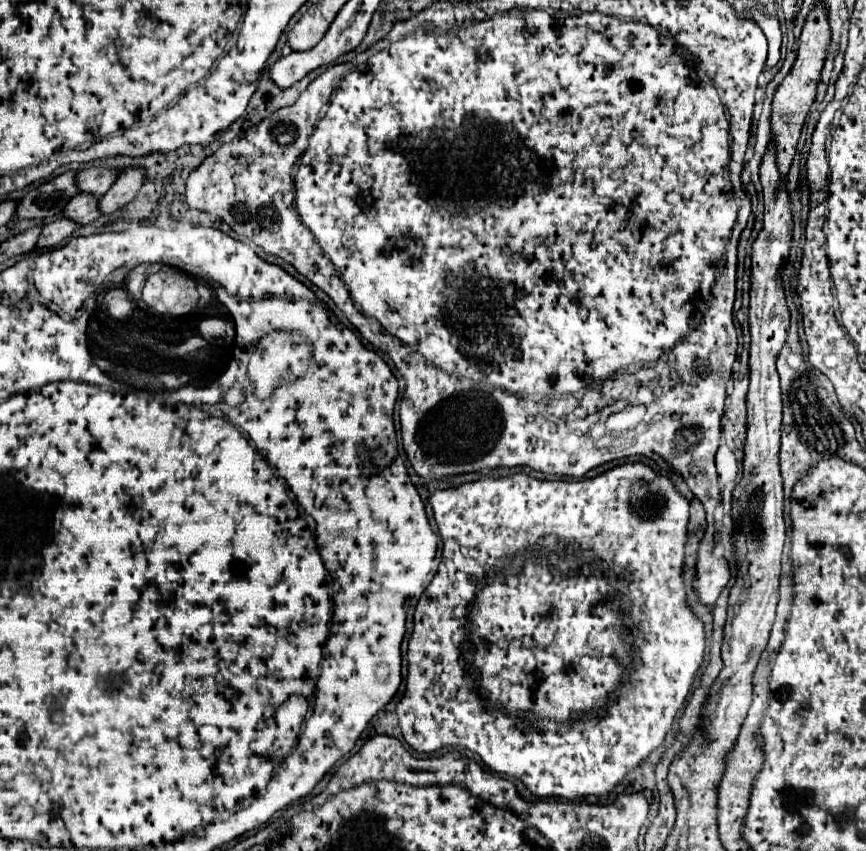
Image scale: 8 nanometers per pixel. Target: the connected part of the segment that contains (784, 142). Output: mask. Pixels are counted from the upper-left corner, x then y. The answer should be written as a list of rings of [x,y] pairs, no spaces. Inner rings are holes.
[[[816,3],[814,11],[810,11],[810,15],[804,23],[804,29],[802,29],[800,41],[798,41],[800,47],[798,47],[796,63],[792,65],[792,71],[782,81],[782,85],[778,87],[778,91],[774,95],[774,101],[772,101],[772,139],[776,141],[778,167],[780,167],[782,175],[786,175],[788,169],[790,169],[802,125],[804,125],[806,115],[810,113],[810,107],[816,99],[816,85],[820,81],[820,73],[822,73],[824,61],[826,61],[826,55],[830,51],[830,37],[832,37],[832,29],[830,29],[830,23],[828,23],[826,7]]]

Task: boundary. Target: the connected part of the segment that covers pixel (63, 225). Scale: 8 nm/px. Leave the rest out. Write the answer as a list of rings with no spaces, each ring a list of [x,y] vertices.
[[[60,217],[60,219],[48,223],[48,225],[42,229],[42,235],[40,235],[40,239],[38,239],[38,247],[40,247],[40,249],[44,249],[44,247],[56,247],[56,245],[60,245],[64,239],[68,239],[76,229],[78,229],[78,223],[74,223],[72,219]]]

